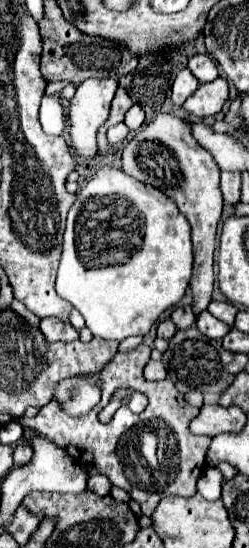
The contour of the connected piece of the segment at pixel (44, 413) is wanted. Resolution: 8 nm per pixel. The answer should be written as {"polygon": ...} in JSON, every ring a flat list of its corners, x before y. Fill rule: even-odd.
{"polygon":[[139,344,135,350,127,352,127,354,117,354,109,364,105,364,103,372,101,372,101,388,103,388,103,396,101,396,101,402,83,418,71,418,67,416,57,402,49,402,47,406,43,406,39,410,37,416,33,418,25,418,25,420,17,420,23,430,27,428,35,428,35,432,39,432,41,436,47,436,53,444,57,444,59,448,63,448,71,458,75,458,79,464,85,464,85,466,97,466,101,474,105,474,115,486,123,488,135,502,141,504,141,514,145,516,151,516,155,506,159,504,159,500,163,496,193,496,195,494,195,484,197,484,197,478,203,474,205,470,205,454,207,454,207,448,211,444,211,438,207,436,195,436,189,432,189,422,191,418,197,416,199,408,193,408,189,406,183,398,179,398,179,392,175,390,175,386,171,384,171,380,161,380,161,382,147,382,143,378,143,368,149,360,149,354,151,354,151,348,147,344],[119,388,133,388,133,390,139,390,143,392,147,398,149,398,149,406,141,412,141,414,115,414,113,420,109,424,101,424,97,414,107,406,107,402,111,400,113,392,119,390],[145,442,155,442,155,448,151,452,151,446,143,446]]}

